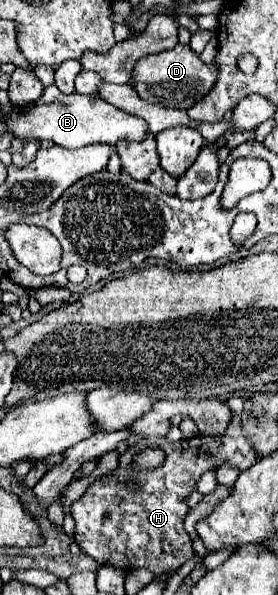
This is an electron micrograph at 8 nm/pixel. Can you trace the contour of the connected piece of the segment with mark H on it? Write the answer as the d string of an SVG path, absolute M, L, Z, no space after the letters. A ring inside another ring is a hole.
M231 397L227 401L229 409L233 409L233 421L223 437L199 435L179 443L171 443L165 437L145 437L139 445L127 449L123 459L119 459L119 467L133 465L131 457L149 445L159 445L165 451L165 463L155 469L137 469L137 475L113 473L113 477L95 481L83 493L83 497L71 505L71 515L77 523L75 543L81 547L81 551L99 561L99 565L113 563L125 571L145 567L155 575L179 569L185 561L195 559L195 549L189 533L183 527L183 519L189 513L185 501L195 491L199 477L209 469L217 469L225 461L241 471L249 469L257 461L255 449L241 429L245 401L245 397ZM127 479L137 479L137 483L127 485Z

